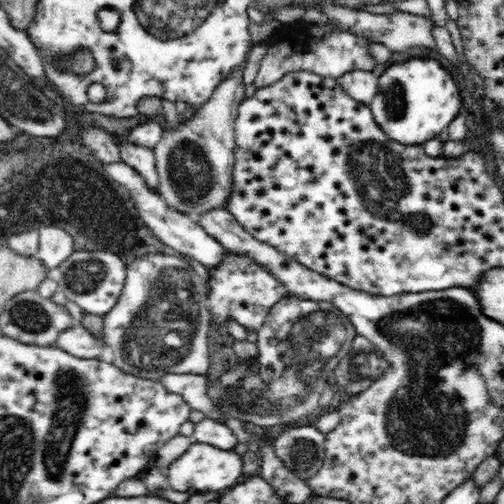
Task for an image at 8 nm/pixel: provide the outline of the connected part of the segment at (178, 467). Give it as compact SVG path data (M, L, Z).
M192 443L186 450L176 457L168 466L166 482L170 482L172 489L178 492L198 490L198 493L216 492L216 490L230 489L243 474L242 458L236 452L226 452L211 444Z

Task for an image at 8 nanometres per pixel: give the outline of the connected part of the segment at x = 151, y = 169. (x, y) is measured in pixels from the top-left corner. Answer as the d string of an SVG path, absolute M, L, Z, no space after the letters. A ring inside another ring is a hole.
M122 143L119 145L120 157L128 166L140 174L148 189L157 190L159 184L158 171L156 170L156 157L153 149L137 144Z

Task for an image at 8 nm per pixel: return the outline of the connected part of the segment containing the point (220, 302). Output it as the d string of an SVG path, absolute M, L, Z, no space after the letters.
M229 252L221 261L222 265L209 272L210 292L207 294L210 318L216 323L224 323L234 319L248 332L258 332L264 324L266 315L281 298L290 294L287 288L266 267L258 265L256 261Z

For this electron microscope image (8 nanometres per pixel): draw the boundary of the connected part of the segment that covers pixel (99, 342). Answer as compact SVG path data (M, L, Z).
M79 323L60 332L60 336L57 337L54 344L81 359L97 359L105 345L103 338L94 337L94 334Z

